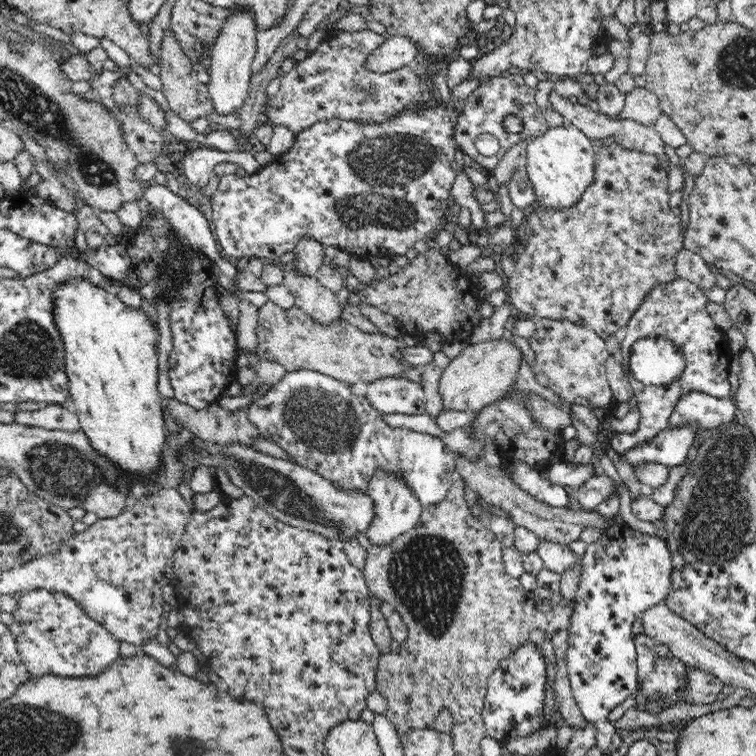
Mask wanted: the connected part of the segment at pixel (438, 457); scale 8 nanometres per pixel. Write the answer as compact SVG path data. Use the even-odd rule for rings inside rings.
M299 370L287 374L260 398L246 406L246 416L261 436L272 440L298 463L317 472L341 490L360 490L367 493L370 479L378 469L402 479L416 494L423 507L442 502L456 481L455 452L441 438L408 428L390 427L379 410L365 396L358 396L347 383L312 370Z

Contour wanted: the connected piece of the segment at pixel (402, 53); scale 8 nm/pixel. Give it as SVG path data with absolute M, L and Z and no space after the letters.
M391 36L364 63L375 74L388 74L415 65L416 56L417 47L408 38Z

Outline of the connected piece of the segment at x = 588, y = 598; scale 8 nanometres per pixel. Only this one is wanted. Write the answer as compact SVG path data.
M614 525L602 530L601 536L595 541L592 542L584 555L581 558L581 574L580 574L580 582L578 582L578 588L576 590L576 596L572 602L574 602L573 613L571 614L571 626L568 629L570 632L570 637L568 639L568 648L565 657L567 672L569 674L569 680L571 683L571 692L573 694L574 700L576 704L579 706L582 715L585 720L596 728L597 733L595 734L596 746L601 750L601 753L608 754L608 752L612 752L611 750L611 740L612 736L614 736L615 732L618 732L614 728L614 724L608 721L608 714L613 708L616 708L618 704L622 704L634 690L636 690L636 685L638 682L637 677L637 652L635 649L635 644L633 641L634 635L632 634L632 626L634 622L640 622L641 614L644 611L647 611L651 606L655 604L660 604L665 602L665 598L671 589L671 574L672 569L672 553L670 552L670 548L668 548L666 541L664 539L660 539L660 537L654 537L650 535L644 535L640 532L636 532L632 530L628 525Z

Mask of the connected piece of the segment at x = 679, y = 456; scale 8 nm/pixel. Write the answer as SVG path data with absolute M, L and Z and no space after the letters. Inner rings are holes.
M678 426L660 431L652 440L631 448L621 456L632 466L642 462L659 462L666 466L678 466L686 462L688 451L696 434L695 426Z

